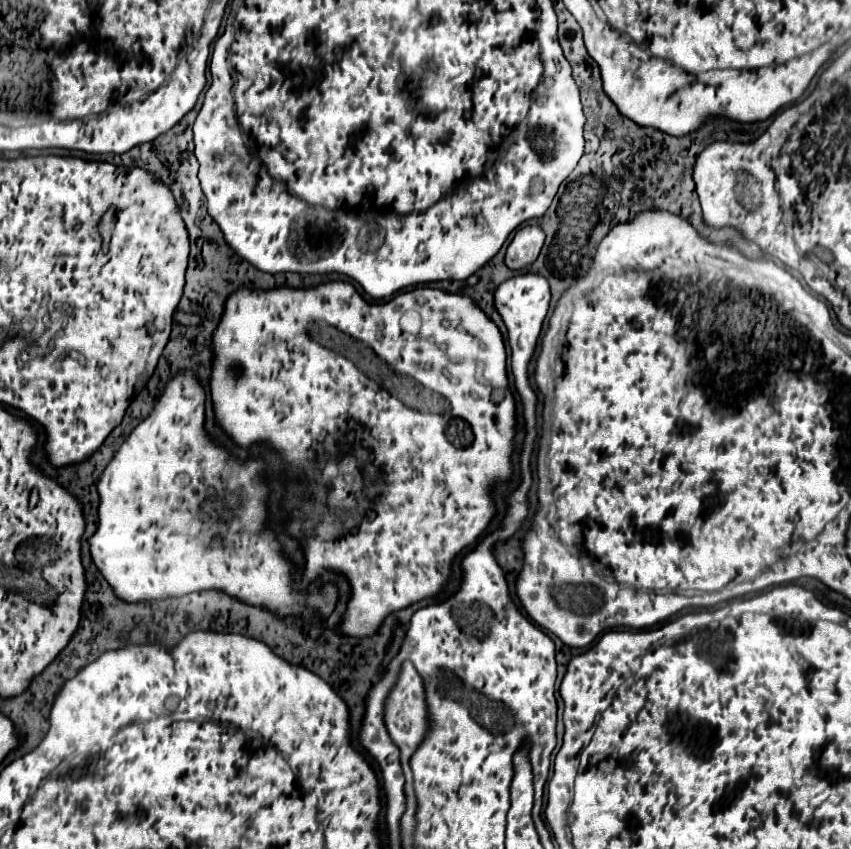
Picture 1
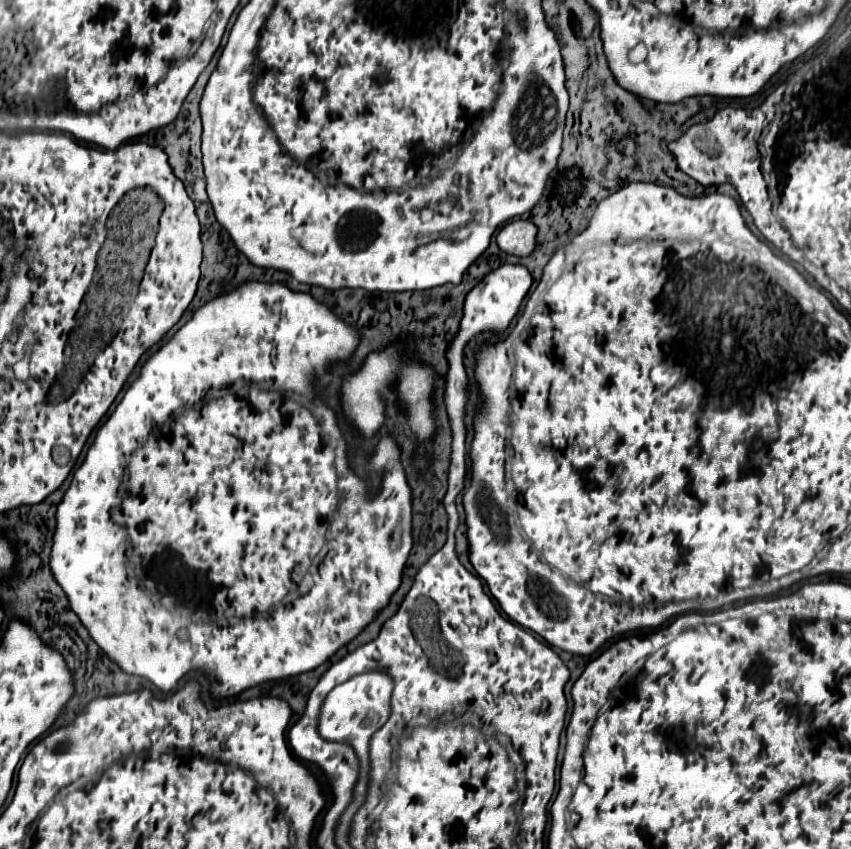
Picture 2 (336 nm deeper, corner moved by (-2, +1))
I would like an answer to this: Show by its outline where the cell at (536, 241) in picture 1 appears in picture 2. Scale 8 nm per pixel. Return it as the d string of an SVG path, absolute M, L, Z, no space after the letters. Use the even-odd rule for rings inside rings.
M514 219L498 231L496 243L504 253L526 257L536 247L536 225L532 221Z

